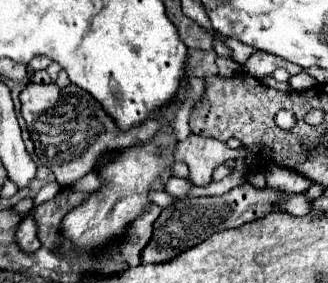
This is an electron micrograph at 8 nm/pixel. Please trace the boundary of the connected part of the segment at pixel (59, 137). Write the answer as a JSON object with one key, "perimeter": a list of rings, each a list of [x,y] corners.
{"perimeter":[[[28,83],[20,93],[22,117],[26,119],[30,137],[34,141],[36,155],[42,165],[46,165],[60,185],[68,185],[86,173],[90,173],[100,155],[106,151],[122,149],[134,145],[136,141],[150,141],[160,127],[156,121],[148,121],[142,125],[142,131],[134,127],[134,131],[122,131],[116,121],[104,111],[104,107],[84,89],[76,85],[68,85],[60,89],[56,83],[36,85]]]}

